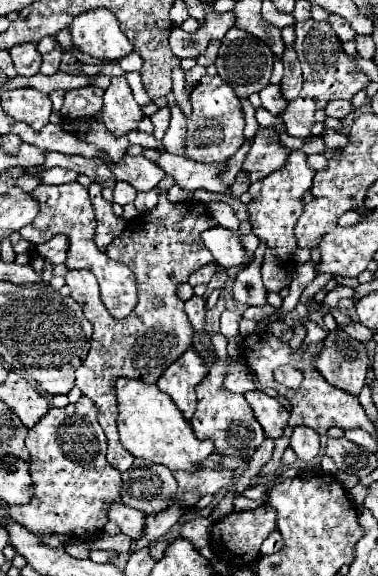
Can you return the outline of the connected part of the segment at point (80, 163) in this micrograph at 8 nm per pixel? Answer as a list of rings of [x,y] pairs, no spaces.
[[[46,151],[46,161],[38,169],[24,169],[24,173],[32,175],[32,173],[46,171],[46,169],[52,169],[52,167],[64,167],[64,169],[72,169],[80,175],[88,175],[94,183],[98,183],[102,187],[102,195],[106,197],[106,201],[112,203],[112,191],[114,191],[116,179],[114,179],[112,171],[106,169],[104,161],[86,159],[86,157],[80,157],[80,155],[62,155],[62,153]]]

